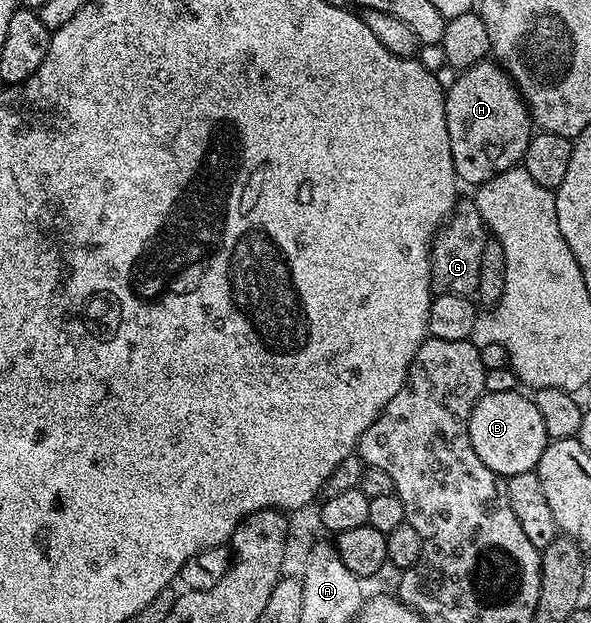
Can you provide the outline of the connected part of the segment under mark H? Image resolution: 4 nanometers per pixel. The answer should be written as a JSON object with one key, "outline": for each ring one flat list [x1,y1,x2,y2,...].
{"outline":[[493,60,477,62,475,66,461,71,457,77,458,79,446,90,446,119,448,120,448,140,452,144,452,162,463,183,481,184,487,182,492,176,511,170,521,163,532,137,530,109,526,107,525,100,514,87,513,80]]}

